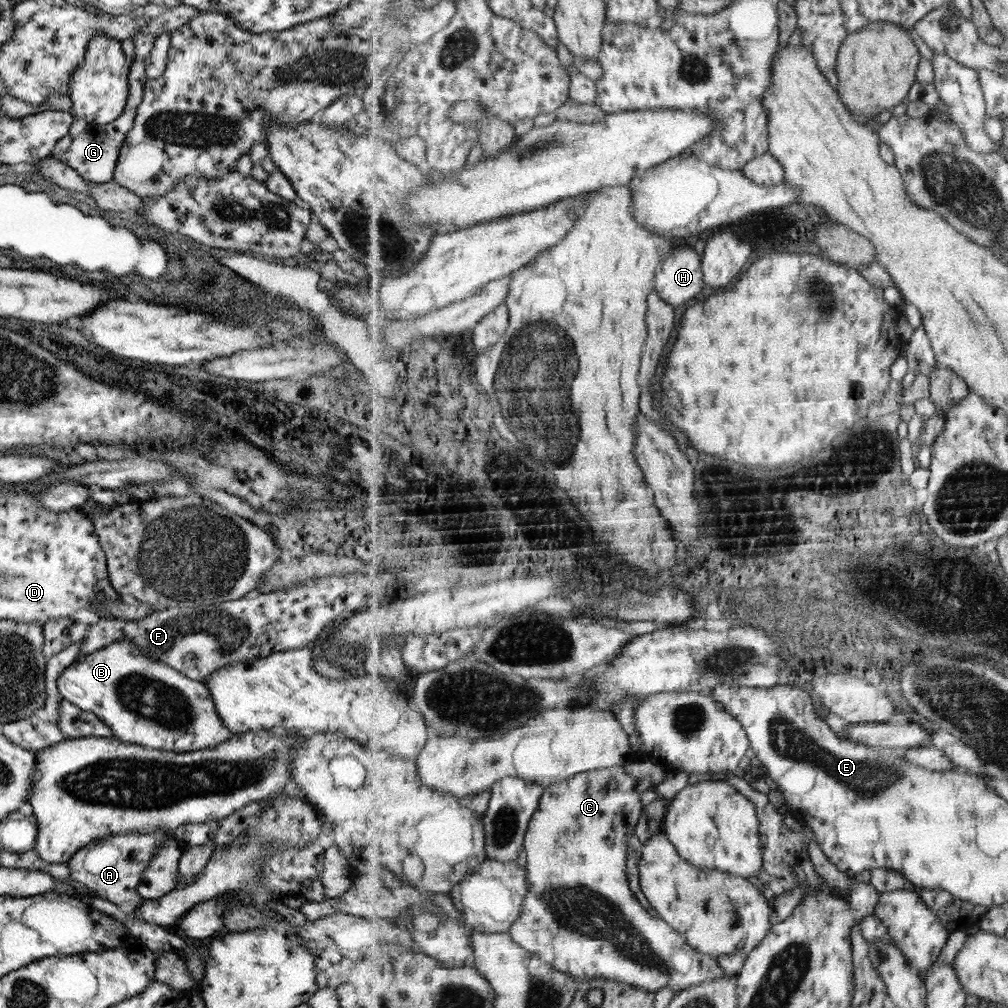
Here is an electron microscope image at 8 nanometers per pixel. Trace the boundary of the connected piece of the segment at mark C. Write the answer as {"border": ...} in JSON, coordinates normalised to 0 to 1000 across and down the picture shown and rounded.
{"border":[[[612,759],[571,768],[563,776],[541,784],[540,790],[537,792],[536,802],[533,804],[532,809],[529,810],[520,833],[521,848],[519,853],[524,865],[525,887],[522,889],[517,910],[509,917],[505,927],[510,934],[513,934],[513,937],[531,945],[537,952],[548,956],[549,960],[552,960],[555,964],[565,966],[575,972],[599,969],[600,971],[634,978],[647,985],[652,985],[659,980],[674,984],[674,982],[682,982],[706,972],[713,972],[721,966],[711,954],[710,949],[694,945],[690,940],[688,940],[678,928],[671,925],[670,921],[658,918],[655,912],[648,910],[647,906],[628,887],[626,877],[624,877],[622,862],[624,859],[623,831],[628,826],[632,826],[632,817],[634,817],[634,813],[638,810],[638,801],[640,800],[638,799],[638,788],[634,789],[630,786],[632,776],[632,772],[621,766],[619,759]]]}

